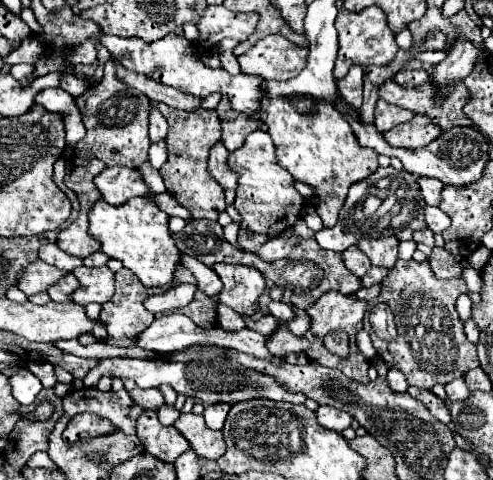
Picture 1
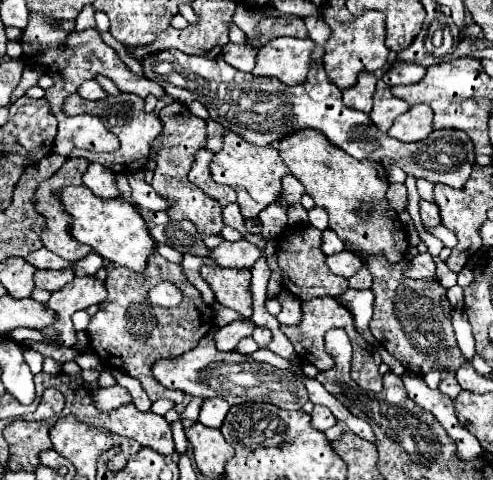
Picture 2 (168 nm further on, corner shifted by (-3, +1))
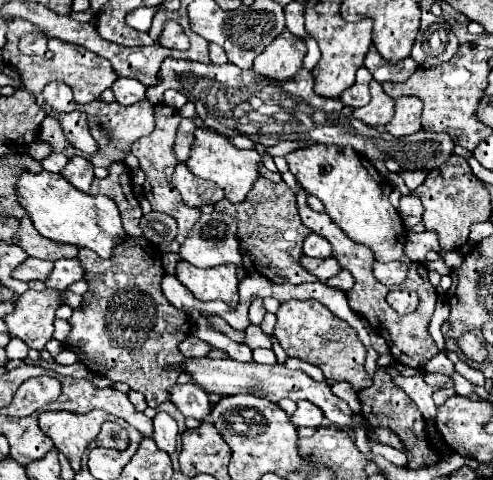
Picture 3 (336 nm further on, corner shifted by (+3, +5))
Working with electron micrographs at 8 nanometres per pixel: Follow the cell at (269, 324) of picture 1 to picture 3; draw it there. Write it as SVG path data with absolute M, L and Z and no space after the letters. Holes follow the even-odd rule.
M190 334L182 344L178 344L178 350L186 358L202 358L202 356L208 356L212 346L202 342L202 340L198 340L194 334Z

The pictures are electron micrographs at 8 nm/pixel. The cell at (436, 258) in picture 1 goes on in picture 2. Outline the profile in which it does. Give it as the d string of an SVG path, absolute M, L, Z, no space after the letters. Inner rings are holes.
M430 252L418 254L412 260L412 268L406 272L406 276L410 276L410 278L436 278L436 262L434 262L432 254Z

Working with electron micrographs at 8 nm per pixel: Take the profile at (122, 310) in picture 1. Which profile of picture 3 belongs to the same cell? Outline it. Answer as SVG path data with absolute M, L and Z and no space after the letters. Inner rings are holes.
M126 238L106 260L94 256L88 248L80 248L78 260L84 268L84 280L90 284L88 292L82 296L82 306L68 318L72 330L66 338L66 348L72 350L90 372L106 376L112 382L126 382L132 390L144 394L150 408L156 408L166 402L166 388L182 374L186 358L178 352L178 344L186 340L192 328L192 320L182 310L174 308L160 290L164 270L156 256L156 248L146 238Z

